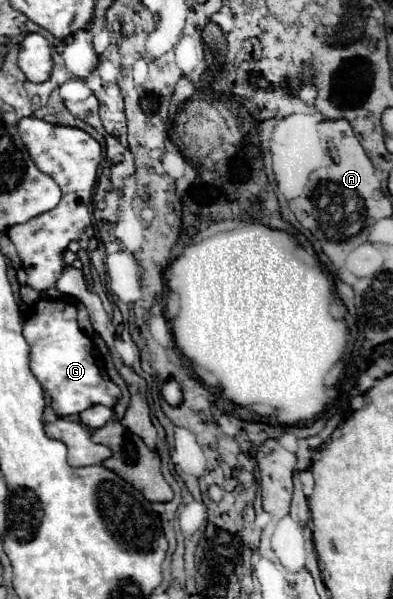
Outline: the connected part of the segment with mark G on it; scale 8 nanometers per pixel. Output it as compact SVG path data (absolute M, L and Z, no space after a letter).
M40 299L24 323L24 339L30 345L30 367L42 389L52 397L52 409L58 417L78 415L92 405L114 407L120 399L118 385L108 377L98 351L76 321L76 307L68 301Z

